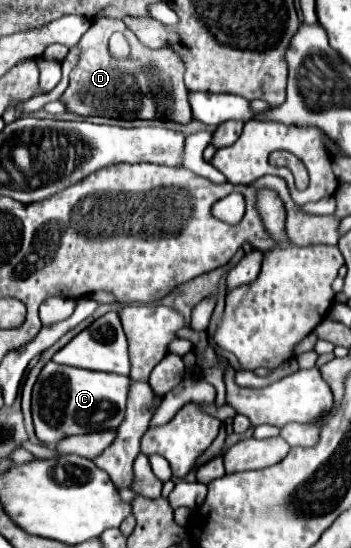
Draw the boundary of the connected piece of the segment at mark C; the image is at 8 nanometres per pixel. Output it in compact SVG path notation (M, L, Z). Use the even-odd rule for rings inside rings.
M49 361L33 387L33 423L43 445L57 443L69 435L85 435L117 429L125 419L131 379L125 375L89 371Z

